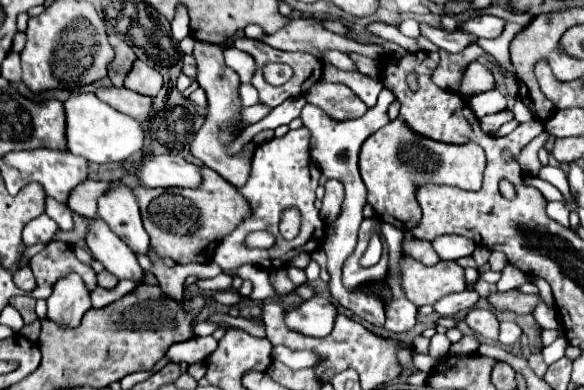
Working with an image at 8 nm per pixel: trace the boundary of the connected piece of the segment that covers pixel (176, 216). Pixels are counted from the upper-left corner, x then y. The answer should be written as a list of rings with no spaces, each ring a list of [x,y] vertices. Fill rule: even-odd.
[[[202,167],[204,181],[196,189],[168,187],[148,189],[136,187],[134,195],[140,201],[142,223],[150,235],[150,243],[160,257],[172,257],[176,263],[210,263],[216,245],[236,229],[236,225],[250,215],[248,201],[224,181],[216,171]]]

